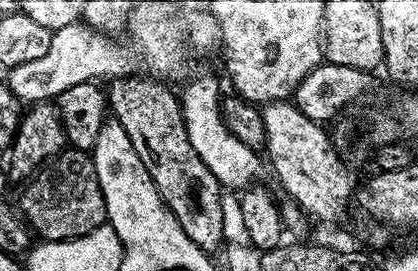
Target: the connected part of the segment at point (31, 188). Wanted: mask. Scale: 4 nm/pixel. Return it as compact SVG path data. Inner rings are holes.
M66 148L51 161L51 164L40 168L37 174L23 187L25 188L18 202L19 211L30 225L31 231L43 241L66 241L74 237L83 237L93 229L101 228L106 221L103 191L100 190L96 177L93 157L78 149Z

